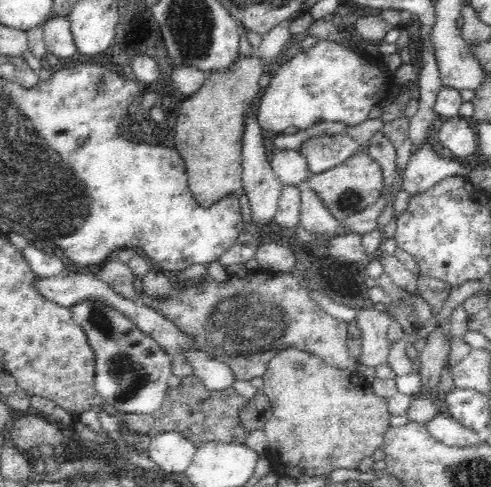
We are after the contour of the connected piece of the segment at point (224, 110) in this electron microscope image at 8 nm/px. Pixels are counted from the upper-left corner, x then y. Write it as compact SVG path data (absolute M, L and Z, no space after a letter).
M258 55L244 57L223 72L212 71L204 85L186 97L178 109L178 125L174 129L174 146L186 164L188 188L202 208L210 207L228 196L239 197L244 193L242 181L242 137L245 114L252 110L260 93L260 77L264 64Z

